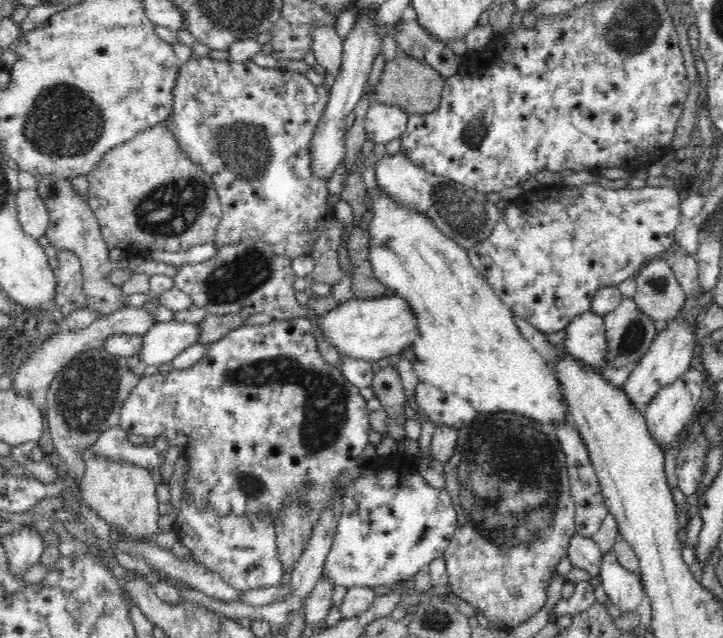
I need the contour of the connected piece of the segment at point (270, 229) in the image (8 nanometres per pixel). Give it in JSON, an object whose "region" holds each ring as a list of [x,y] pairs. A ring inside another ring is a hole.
{"region":[[[192,57],[192,60],[186,64],[180,63],[178,81],[173,93],[173,111],[172,115],[164,121],[178,140],[180,148],[186,155],[200,165],[204,172],[212,177],[212,183],[215,187],[219,202],[221,203],[222,216],[214,236],[213,244],[216,248],[222,248],[224,245],[236,244],[246,239],[268,240],[274,254],[288,256],[289,259],[298,258],[298,256],[308,256],[313,254],[317,238],[320,238],[324,224],[328,220],[335,218],[334,208],[328,209],[329,194],[328,179],[320,179],[312,171],[312,153],[310,153],[310,144],[315,131],[319,126],[319,121],[323,118],[324,108],[329,102],[329,92],[323,85],[316,87],[304,74],[298,74],[293,71],[283,71],[276,68],[262,68],[251,61],[222,62],[212,60],[211,57]]]}

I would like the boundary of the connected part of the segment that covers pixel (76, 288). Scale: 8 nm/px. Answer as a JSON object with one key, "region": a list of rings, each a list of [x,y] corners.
{"region":[[[58,249],[56,273],[56,304],[64,306],[83,297],[83,272],[80,259],[69,250]]]}

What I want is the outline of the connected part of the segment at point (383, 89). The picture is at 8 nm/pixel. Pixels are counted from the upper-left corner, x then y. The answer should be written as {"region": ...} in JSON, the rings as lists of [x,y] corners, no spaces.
{"region":[[[414,57],[394,59],[385,62],[380,83],[375,89],[375,99],[377,103],[399,106],[408,112],[409,116],[434,112],[441,104],[446,80],[445,76]]]}

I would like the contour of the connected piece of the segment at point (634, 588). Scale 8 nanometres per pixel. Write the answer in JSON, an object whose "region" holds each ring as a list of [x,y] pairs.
{"region":[[[615,550],[603,555],[599,577],[608,600],[617,605],[622,614],[637,610],[646,595],[644,583],[639,573],[620,565]]]}

